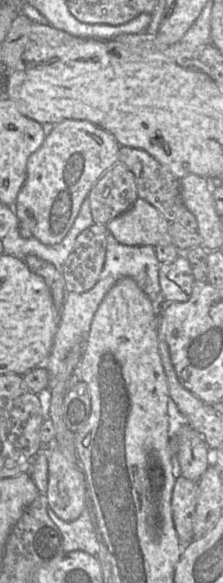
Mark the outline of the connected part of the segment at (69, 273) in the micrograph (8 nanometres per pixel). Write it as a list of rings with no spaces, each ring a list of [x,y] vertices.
[[[93,224],[78,235],[61,269],[66,293],[82,293],[95,286],[105,262],[107,234],[106,225]]]

